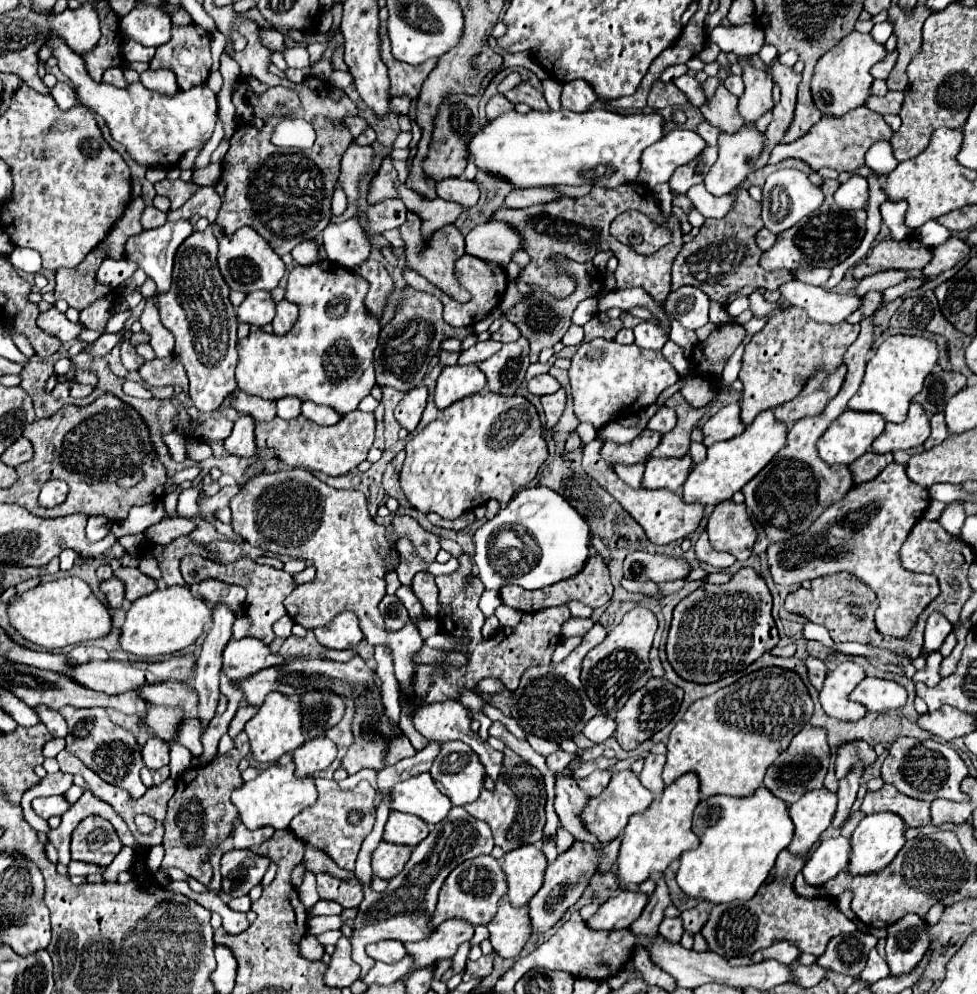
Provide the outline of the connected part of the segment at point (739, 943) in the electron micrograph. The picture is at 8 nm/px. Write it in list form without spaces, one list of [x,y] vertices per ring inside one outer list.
[[[817,841],[805,857],[795,857],[787,849],[781,851],[777,857],[777,863],[763,887],[757,891],[757,895],[749,901],[733,901],[733,903],[721,903],[711,909],[709,921],[701,929],[701,935],[707,939],[707,945],[711,951],[717,951],[723,957],[741,957],[751,955],[759,949],[765,949],[773,945],[775,941],[789,941],[793,943],[801,953],[813,953],[821,955],[825,951],[825,943],[841,933],[855,931],[855,923],[847,919],[829,897],[801,897],[793,889],[795,875],[805,867],[809,855],[817,849],[821,841]]]

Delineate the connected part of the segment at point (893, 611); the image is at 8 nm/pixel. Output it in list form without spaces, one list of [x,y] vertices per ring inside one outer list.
[[[891,463],[875,479],[857,485],[845,499],[841,499],[841,503],[833,503],[833,507],[829,507],[805,535],[769,545],[767,557],[773,581],[779,585],[793,585],[821,575],[841,571],[853,573],[877,595],[877,629],[883,635],[907,637],[923,607],[939,593],[937,577],[907,571],[899,557],[901,545],[911,527],[923,519],[929,503],[931,497],[927,489],[905,475],[905,465]]]

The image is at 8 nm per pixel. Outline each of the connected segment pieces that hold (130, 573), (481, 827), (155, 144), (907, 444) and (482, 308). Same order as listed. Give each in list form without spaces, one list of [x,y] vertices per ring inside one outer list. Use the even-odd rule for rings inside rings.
[[[119,567],[113,575],[125,581],[125,599],[129,599],[129,601],[149,595],[151,591],[157,589],[157,581],[151,579],[149,575],[141,573],[137,567]]]
[[[382,801],[376,809],[376,821],[372,832],[364,840],[359,855],[357,856],[355,875],[365,887],[365,899],[359,905],[359,913],[353,923],[353,961],[361,965],[360,977],[365,976],[374,966],[375,961],[367,956],[365,945],[381,939],[401,939],[403,943],[409,941],[421,941],[433,933],[431,919],[435,913],[437,893],[445,877],[453,867],[463,863],[465,859],[489,855],[495,847],[493,833],[487,823],[481,823],[479,819],[473,819],[463,807],[453,807],[449,815],[433,827],[433,831],[427,835],[425,841],[421,841],[415,851],[411,853],[411,859],[407,867],[389,881],[389,887],[383,893],[375,893],[370,883],[373,878],[371,868],[371,855],[379,843],[383,840],[385,824],[390,813],[390,801]]]
[[[57,33],[49,35],[45,45],[53,49],[53,57],[57,59],[61,73],[75,83],[79,103],[93,109],[105,119],[113,139],[125,145],[125,149],[131,153],[131,157],[137,163],[147,167],[161,163],[163,167],[169,169],[181,159],[185,151],[203,147],[211,139],[217,117],[217,99],[213,99],[215,93],[207,85],[197,85],[189,91],[179,91],[173,97],[149,91],[141,83],[133,83],[125,89],[117,89],[111,84],[95,83],[89,77],[81,55],[69,51],[69,47],[63,43],[63,39]]]
[[[911,403],[909,415],[903,423],[887,423],[885,431],[875,439],[873,451],[887,453],[897,449],[911,449],[923,445],[931,435],[931,423],[919,403]]]
[[[461,255],[457,261],[455,261],[455,277],[459,279],[459,285],[461,287],[465,287],[469,293],[471,293],[471,299],[467,301],[467,303],[459,303],[457,299],[453,299],[453,297],[449,297],[449,295],[445,295],[439,287],[433,287],[433,283],[429,283],[425,277],[421,277],[417,271],[413,271],[413,269],[403,269],[403,279],[413,287],[413,289],[419,289],[419,291],[427,291],[427,293],[431,293],[431,295],[437,295],[439,299],[441,299],[441,303],[443,303],[443,319],[449,323],[449,325],[453,325],[453,327],[469,327],[469,325],[475,325],[475,323],[479,323],[481,319],[485,319],[499,303],[501,303],[501,299],[503,299],[503,295],[505,295],[505,289],[507,289],[507,273],[505,273],[505,269],[501,269],[501,267],[497,267],[497,269],[493,269],[487,261],[483,261],[483,259],[477,259],[477,257],[473,257],[473,255]]]

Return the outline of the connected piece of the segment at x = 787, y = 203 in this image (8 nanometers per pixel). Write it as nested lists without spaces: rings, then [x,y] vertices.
[[[779,169],[775,173],[771,173],[763,185],[763,223],[765,227],[779,235],[783,231],[787,231],[789,227],[793,227],[795,223],[799,223],[803,217],[811,215],[815,209],[819,209],[823,203],[823,193],[819,187],[815,187],[807,175],[799,169]]]

